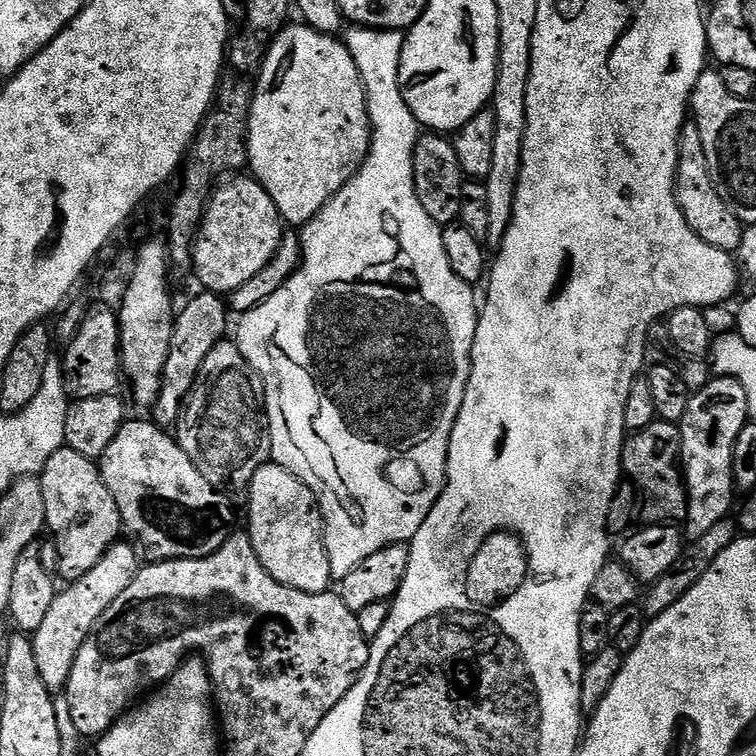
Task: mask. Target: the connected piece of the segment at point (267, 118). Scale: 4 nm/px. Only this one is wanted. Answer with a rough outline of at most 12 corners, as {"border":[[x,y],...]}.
{"border":[[272,37],[251,175],[303,226],[362,166],[368,103],[347,43]]}

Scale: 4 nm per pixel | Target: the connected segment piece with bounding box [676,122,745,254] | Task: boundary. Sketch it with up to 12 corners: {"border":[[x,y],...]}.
{"border":[[685,123],[676,197],[694,234],[736,253],[745,225],[708,173],[702,134]]}

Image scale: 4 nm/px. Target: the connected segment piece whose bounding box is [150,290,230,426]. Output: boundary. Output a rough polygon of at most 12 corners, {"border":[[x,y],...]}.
{"border":[[204,290],[172,326],[164,385],[150,409],[179,421],[206,354],[225,339],[227,303]]}

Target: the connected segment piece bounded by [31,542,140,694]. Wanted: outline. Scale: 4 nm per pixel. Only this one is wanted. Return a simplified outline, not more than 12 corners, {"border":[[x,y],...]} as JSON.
{"border":[[118,542],[57,593],[31,637],[38,674],[63,693],[82,642],[134,582]]}

